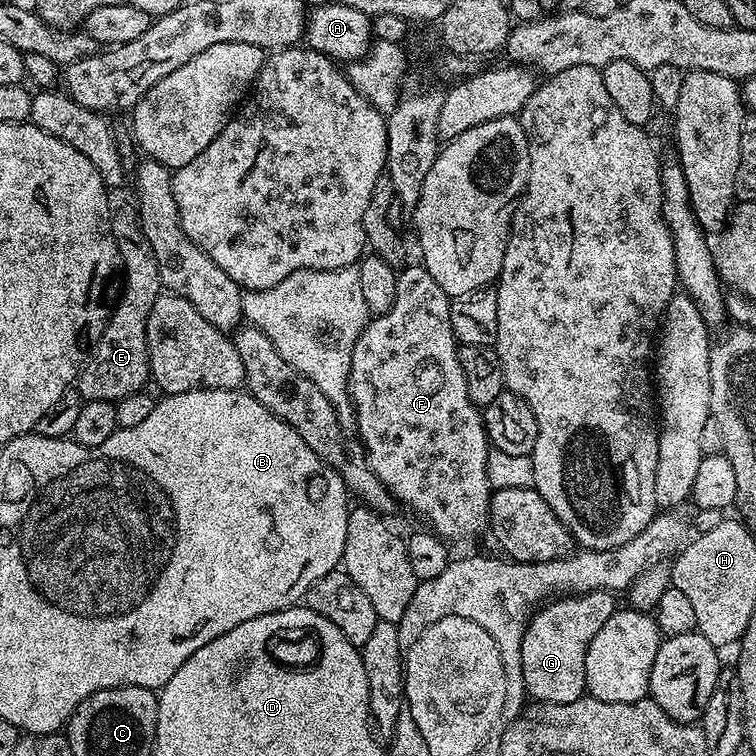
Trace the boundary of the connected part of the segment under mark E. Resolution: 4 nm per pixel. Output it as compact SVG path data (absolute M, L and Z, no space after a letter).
M128 202L113 211L112 237L116 239L116 255L122 268L124 264L124 293L101 327L95 341L96 349L93 352L91 349L74 385L85 400L115 402L141 391L150 380L146 318L150 318L150 310L162 289L158 278L158 258L154 258L154 249L150 242L146 242L146 234L142 234L140 213L135 203Z

